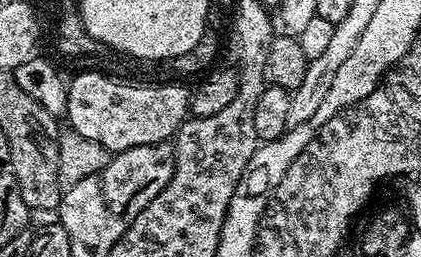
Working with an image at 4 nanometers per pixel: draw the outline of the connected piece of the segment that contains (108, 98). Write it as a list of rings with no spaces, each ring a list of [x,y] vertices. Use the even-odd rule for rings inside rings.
[[[78,73],[68,81],[65,120],[84,139],[96,139],[111,151],[160,145],[169,142],[187,120],[191,96],[182,85],[125,85],[102,73]]]

